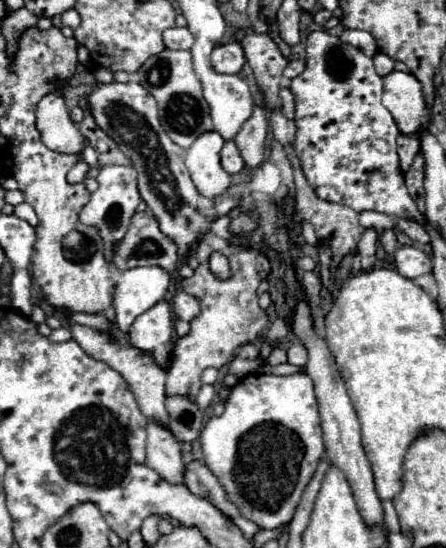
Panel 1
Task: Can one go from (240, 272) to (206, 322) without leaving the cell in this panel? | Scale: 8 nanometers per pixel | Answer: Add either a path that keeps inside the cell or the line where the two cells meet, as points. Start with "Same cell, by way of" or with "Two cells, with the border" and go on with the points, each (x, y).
Same cell, by way of (230, 297)

